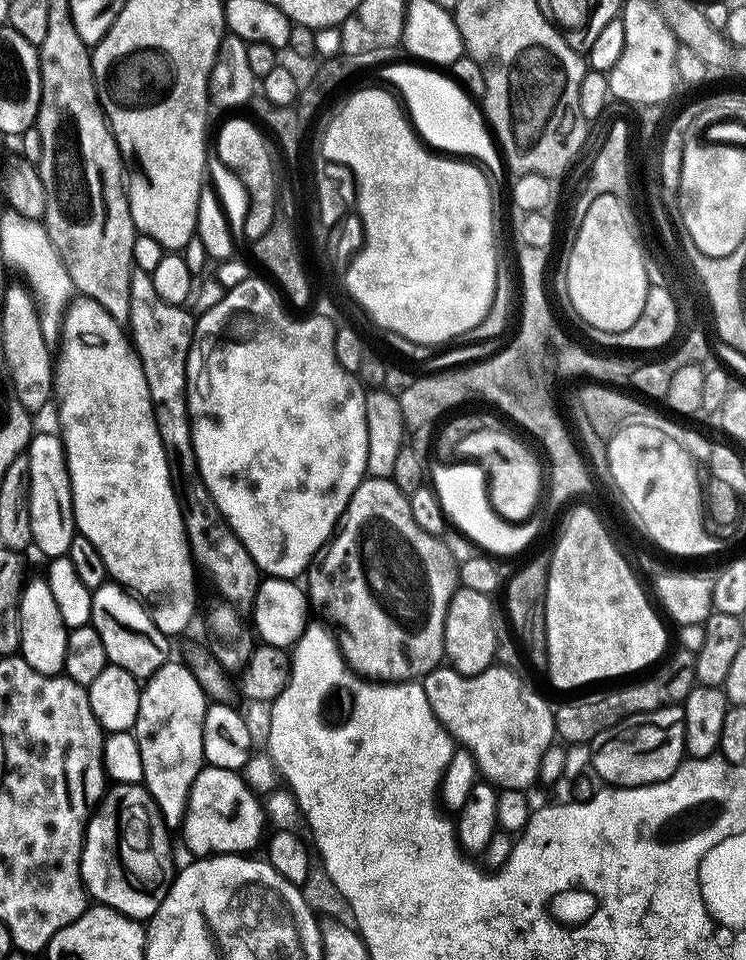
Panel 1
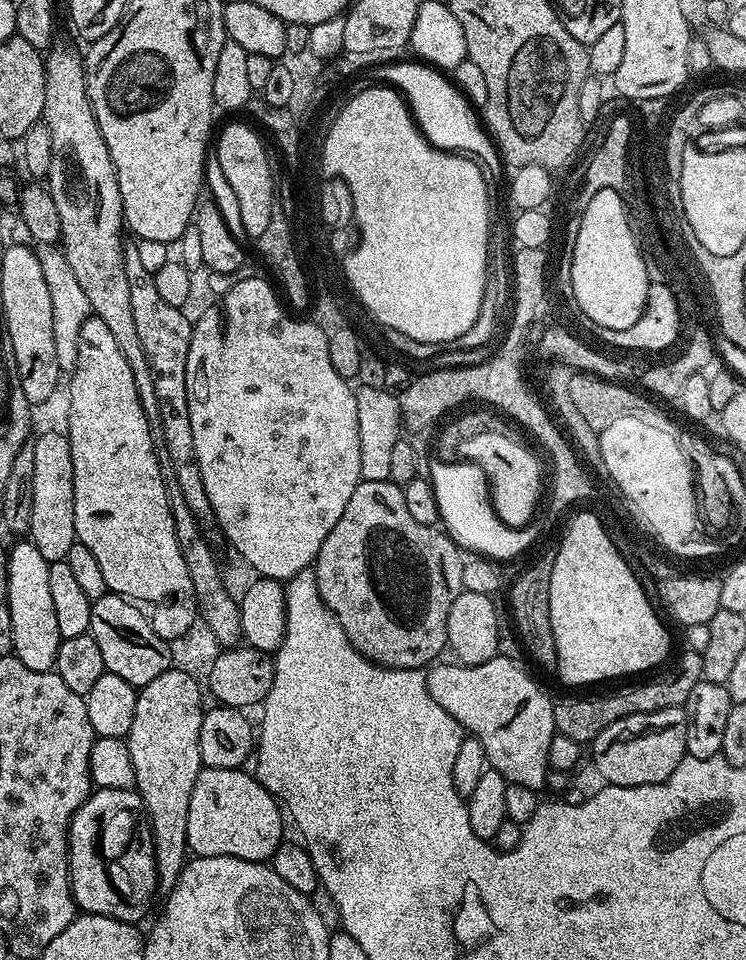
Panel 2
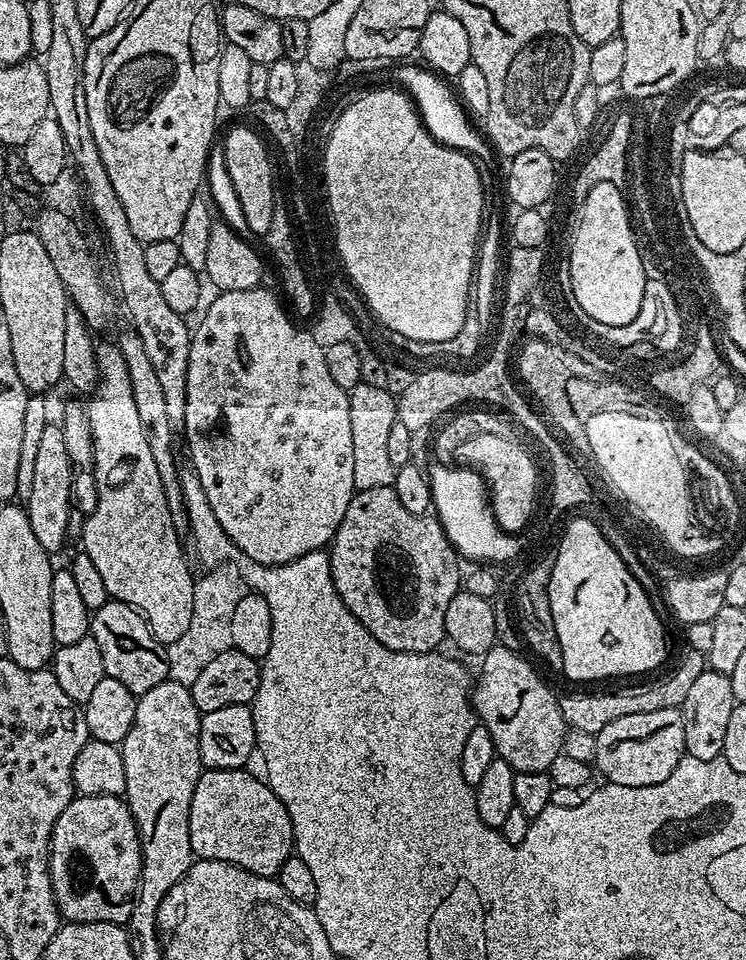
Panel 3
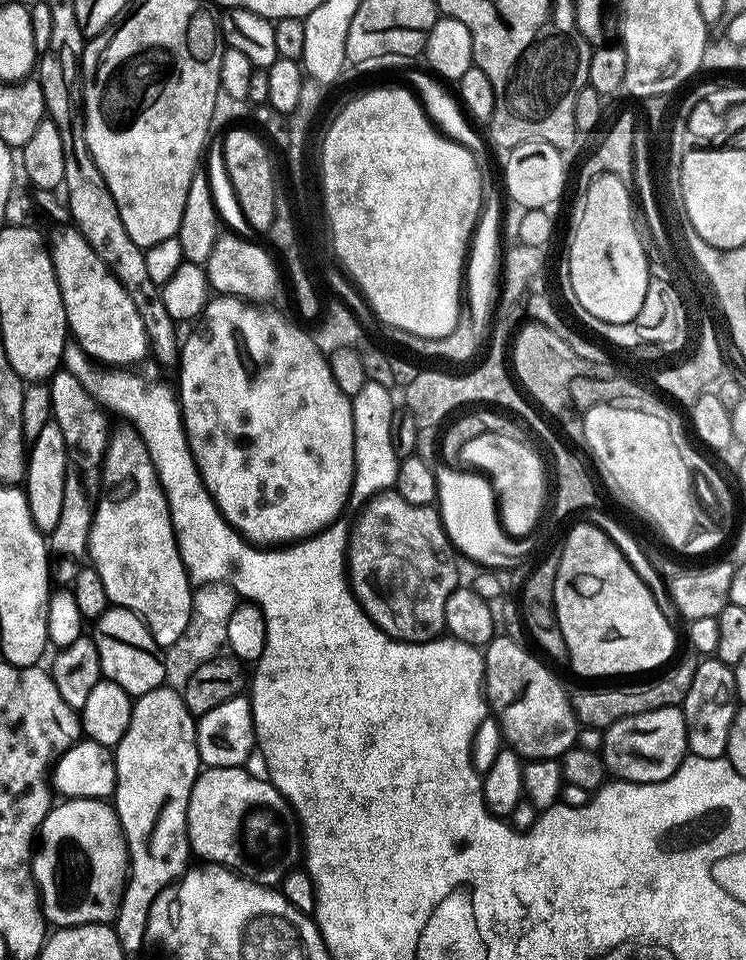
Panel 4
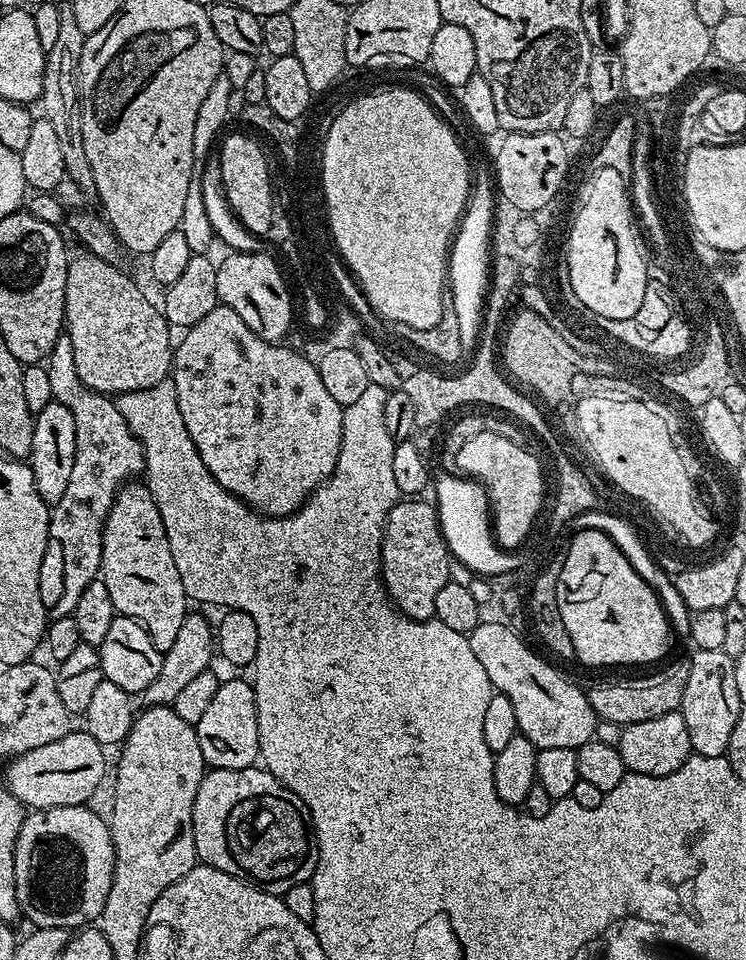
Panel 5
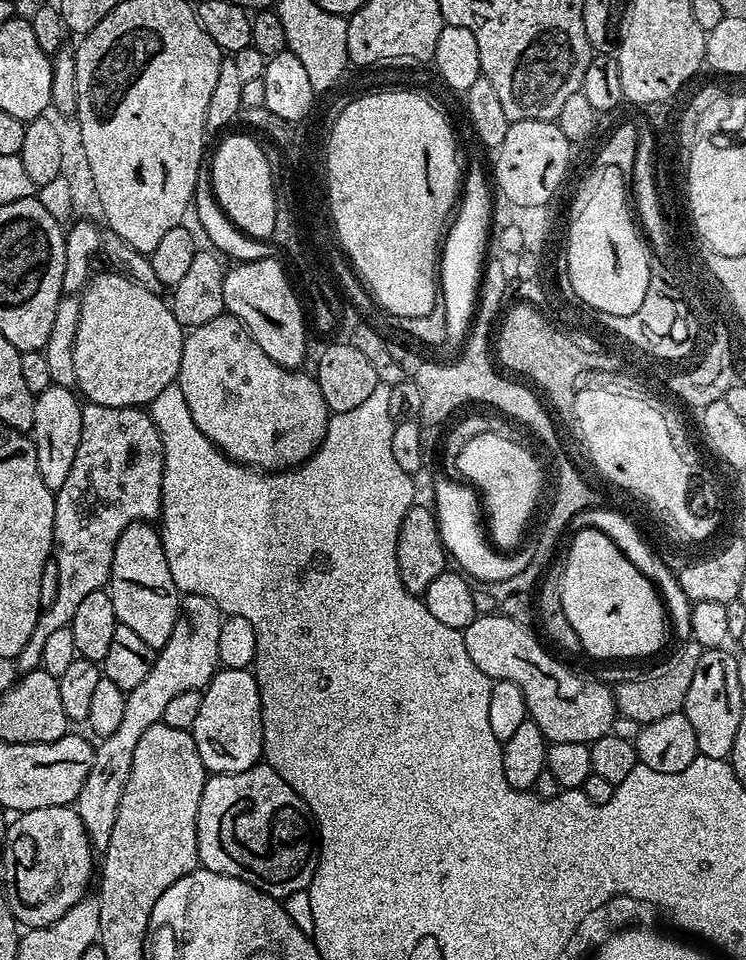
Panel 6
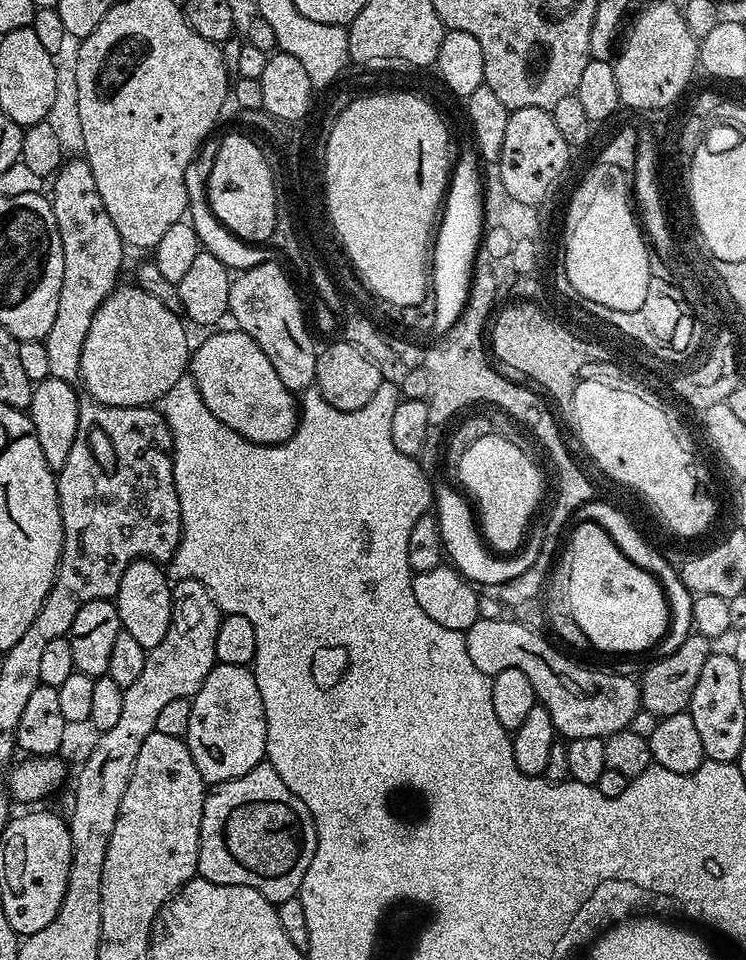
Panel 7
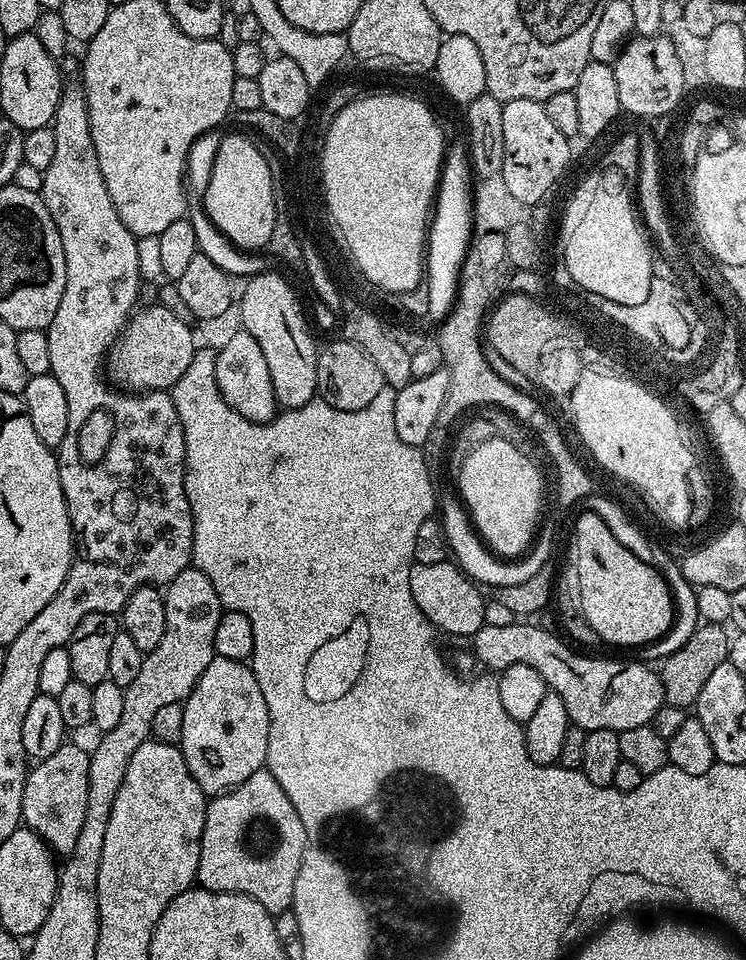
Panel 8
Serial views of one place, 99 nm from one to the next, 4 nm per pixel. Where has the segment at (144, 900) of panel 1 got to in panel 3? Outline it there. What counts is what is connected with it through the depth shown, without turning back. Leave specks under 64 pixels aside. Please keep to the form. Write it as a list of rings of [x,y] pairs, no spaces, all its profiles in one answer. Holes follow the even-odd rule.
[[[77,795],[73,798],[70,802],[70,806],[66,806],[66,810],[62,810],[62,814],[58,814],[58,822],[54,822],[52,846],[48,849],[48,869],[52,875],[52,889],[54,890],[56,905],[58,906],[61,917],[63,917],[65,921],[74,924],[110,922],[111,924],[119,924],[121,926],[127,925],[128,919],[132,916],[132,903],[136,901],[136,890],[140,886],[140,835],[138,834],[136,823],[130,814],[127,803],[118,796]]]

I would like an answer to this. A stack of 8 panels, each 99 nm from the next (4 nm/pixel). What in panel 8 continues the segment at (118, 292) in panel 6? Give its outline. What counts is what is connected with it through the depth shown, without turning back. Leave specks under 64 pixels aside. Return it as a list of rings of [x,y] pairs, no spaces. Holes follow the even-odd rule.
[[[161,306],[153,307],[141,307],[129,319],[106,357],[106,368],[110,373],[111,383],[136,394],[172,389],[178,378],[182,378],[186,366],[190,366],[197,352],[191,341],[191,327],[181,319],[174,318],[170,310]]]

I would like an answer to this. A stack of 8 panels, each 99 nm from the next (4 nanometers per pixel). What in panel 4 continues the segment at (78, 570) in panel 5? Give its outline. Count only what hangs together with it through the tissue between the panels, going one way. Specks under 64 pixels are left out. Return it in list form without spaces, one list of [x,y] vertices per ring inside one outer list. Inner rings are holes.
[[[67,370],[53,372],[48,389],[54,422],[64,431],[68,447],[66,490],[62,490],[62,518],[58,518],[58,526],[50,534],[50,544],[55,551],[57,548],[60,552],[69,552],[76,560],[85,559],[92,519],[96,517],[96,506],[102,495],[105,456],[110,447],[109,413],[88,393],[86,386],[78,382],[74,373]]]

